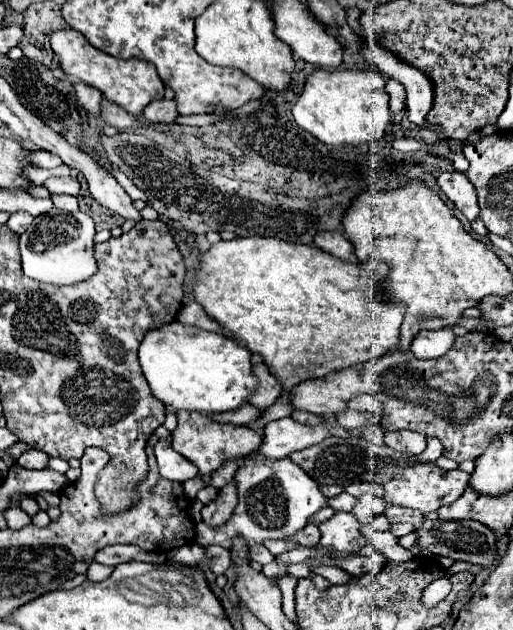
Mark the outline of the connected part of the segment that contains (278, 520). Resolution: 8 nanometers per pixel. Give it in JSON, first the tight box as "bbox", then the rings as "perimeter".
{"bbox":[195,459,327,549],"perimeter":[[[289,459],[279,461],[245,461],[245,465],[235,473],[237,489],[239,489],[239,505],[233,511],[231,519],[225,525],[211,527],[205,521],[195,525],[195,543],[209,547],[221,545],[225,549],[233,549],[233,539],[243,537],[249,541],[263,543],[267,539],[285,539],[301,531],[309,519],[327,507],[327,497],[321,493],[319,485],[295,463]]]}

